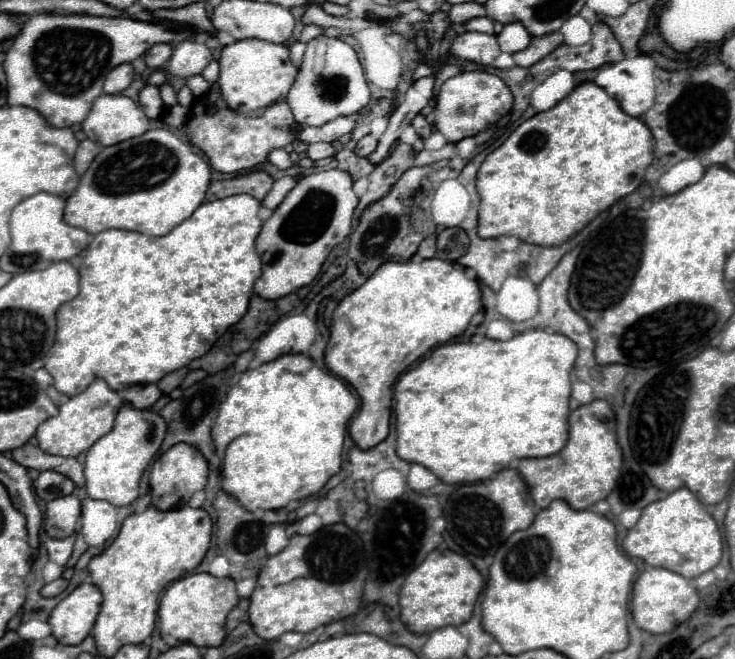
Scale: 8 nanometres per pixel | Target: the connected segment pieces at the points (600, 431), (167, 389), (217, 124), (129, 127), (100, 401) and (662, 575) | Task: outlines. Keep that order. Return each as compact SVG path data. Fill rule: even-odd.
M593 401L569 415L569 441L551 457L521 459L519 473L529 485L531 497L539 509L545 509L553 499L563 499L573 509L589 509L605 499L621 477L621 447L615 437L615 415L607 401Z
M183 367L183 369L177 369L177 371L169 373L169 375L165 375L165 377L157 383L157 387L161 389L161 393L171 393L175 387L179 387L179 383L183 381L185 375L187 375L187 369L185 369L185 367Z
M213 83L211 91L203 99L197 99L191 105L191 111L183 129L189 137L189 143L209 157L209 163L215 171L239 173L239 171L247 171L265 163L267 155L273 149L283 149L291 145L297 139L299 123L293 119L293 113L287 101L273 103L271 107L267 107L267 111L261 117L247 117L227 107L227 103L221 97L219 85ZM211 107L215 107L213 113L209 111Z
M101 95L81 123L83 133L103 147L139 137L149 127L151 121L143 109L125 95Z
M95 379L83 393L73 395L67 403L59 407L59 415L43 421L35 433L39 447L45 453L51 455L63 455L63 457L77 457L79 453L85 453L97 439L107 435L113 427L115 411L123 407L123 399L117 395L117 391L109 389L109 385L103 379Z
M651 567L643 571L635 585L633 585L633 601L631 601L631 613L637 623L637 627L649 631L649 633L669 633L679 623L689 619L689 615L699 605L699 595L693 583L679 573L673 573L669 569Z

